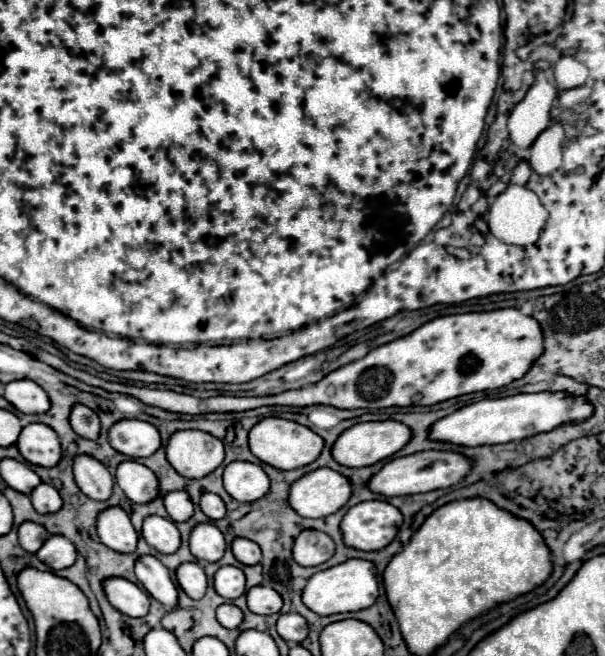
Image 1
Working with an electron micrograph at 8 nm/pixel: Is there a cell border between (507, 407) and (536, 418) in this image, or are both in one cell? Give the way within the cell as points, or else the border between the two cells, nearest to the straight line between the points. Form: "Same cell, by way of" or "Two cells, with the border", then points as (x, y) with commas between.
Same cell, by way of (524, 404)

